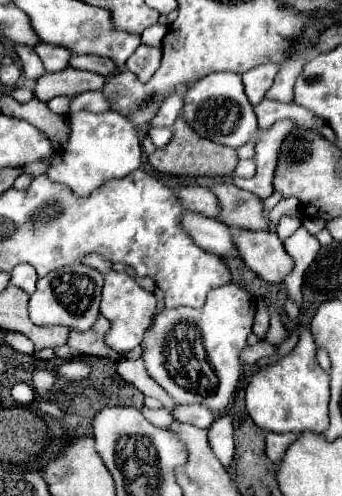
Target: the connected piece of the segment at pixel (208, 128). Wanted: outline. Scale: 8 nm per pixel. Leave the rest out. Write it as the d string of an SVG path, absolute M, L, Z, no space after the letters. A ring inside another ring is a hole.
M232 71L210 73L204 79L196 81L192 87L188 87L184 93L182 117L200 137L232 149L238 149L244 143L248 143L258 131L256 115L244 93L242 79L238 73L232 73Z

